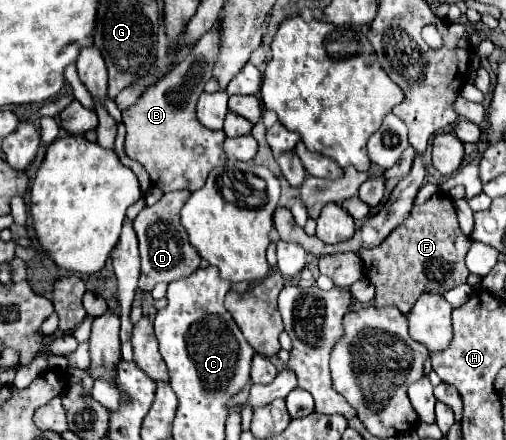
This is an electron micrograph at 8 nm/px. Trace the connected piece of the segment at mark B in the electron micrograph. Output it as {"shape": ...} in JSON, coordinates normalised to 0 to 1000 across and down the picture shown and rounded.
{"shape":[[[435,66],[411,70],[375,111],[375,120],[344,148],[332,170],[324,170],[304,198],[296,198],[269,239],[241,257],[249,284],[245,343],[257,361],[273,366],[292,389],[300,420],[312,425],[320,439],[360,430],[387,434],[403,420],[415,384],[447,370],[447,352],[439,339],[439,325],[447,316],[443,298],[407,293],[387,270],[387,230],[403,207],[407,184],[419,175],[435,102]]]}

